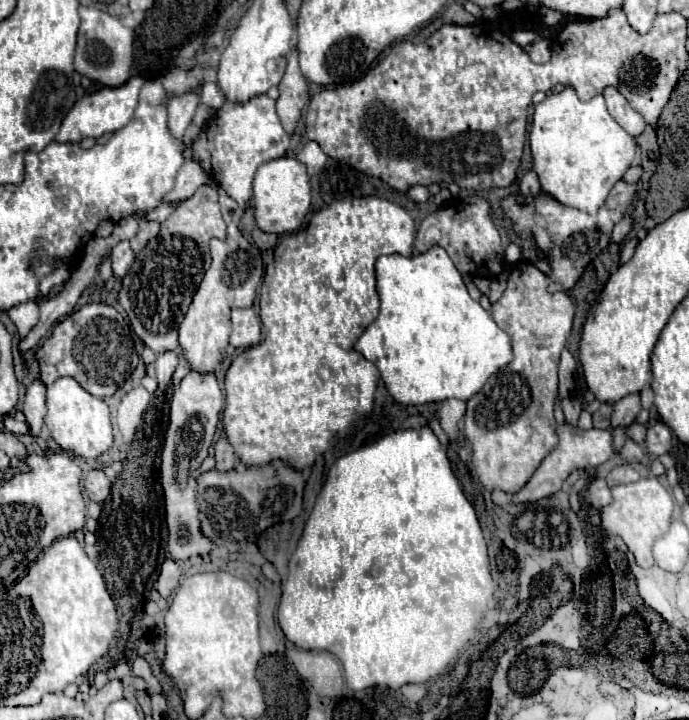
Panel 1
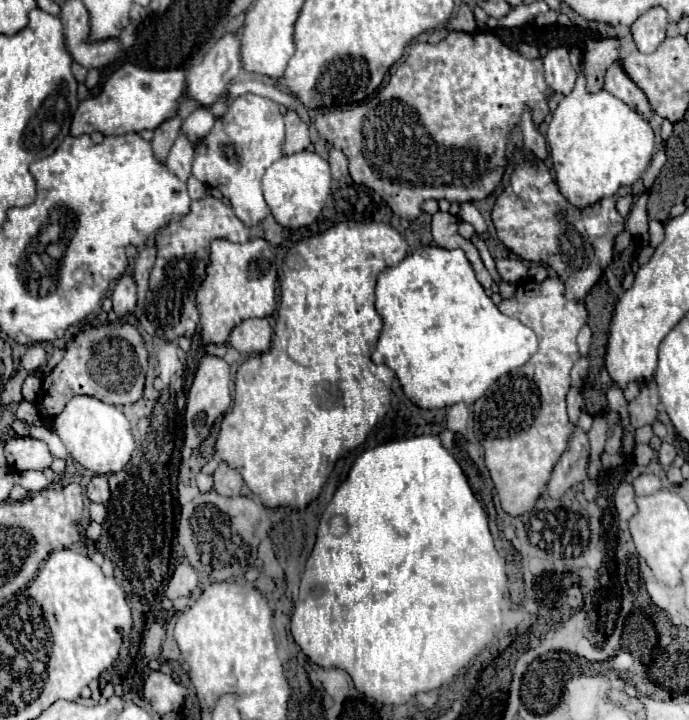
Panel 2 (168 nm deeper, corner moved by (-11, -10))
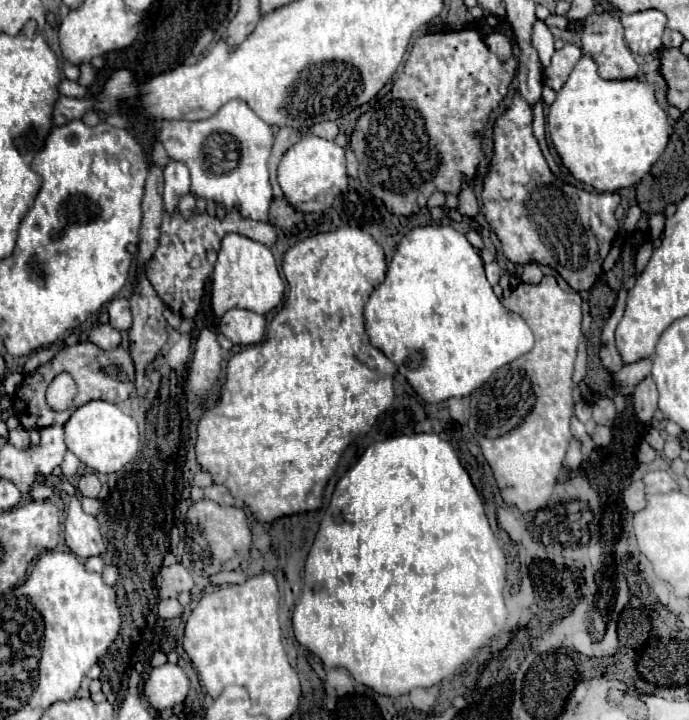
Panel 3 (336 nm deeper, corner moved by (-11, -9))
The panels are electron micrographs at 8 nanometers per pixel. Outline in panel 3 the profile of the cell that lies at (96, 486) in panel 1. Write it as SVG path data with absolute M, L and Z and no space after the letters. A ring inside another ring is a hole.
M86 473L84 477L80 477L78 489L80 489L80 493L84 497L98 497L100 487L102 487L102 483L100 483L100 479L98 479L96 473Z

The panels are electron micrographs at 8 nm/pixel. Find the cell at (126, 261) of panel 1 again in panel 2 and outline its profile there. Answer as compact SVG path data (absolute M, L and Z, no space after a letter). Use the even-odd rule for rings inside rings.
M124 274L112 290L112 304L118 318L124 318L136 308L136 284L130 274Z

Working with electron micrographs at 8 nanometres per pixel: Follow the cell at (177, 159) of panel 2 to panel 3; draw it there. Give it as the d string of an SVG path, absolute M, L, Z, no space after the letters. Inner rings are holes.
M170 161L164 167L164 205L166 211L176 211L178 199L190 193L188 167L182 161Z

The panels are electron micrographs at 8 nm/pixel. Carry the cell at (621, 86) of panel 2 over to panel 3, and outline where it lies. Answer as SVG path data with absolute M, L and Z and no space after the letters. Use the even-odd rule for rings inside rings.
M592 13L584 19L582 49L598 63L602 79L622 81L636 77L638 65L626 47L622 23L610 13Z

